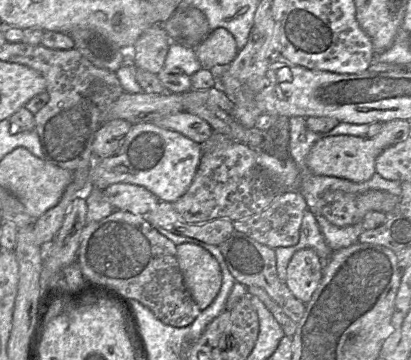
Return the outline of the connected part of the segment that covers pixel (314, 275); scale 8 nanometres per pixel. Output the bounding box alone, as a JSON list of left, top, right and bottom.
[285,248,324,304]

